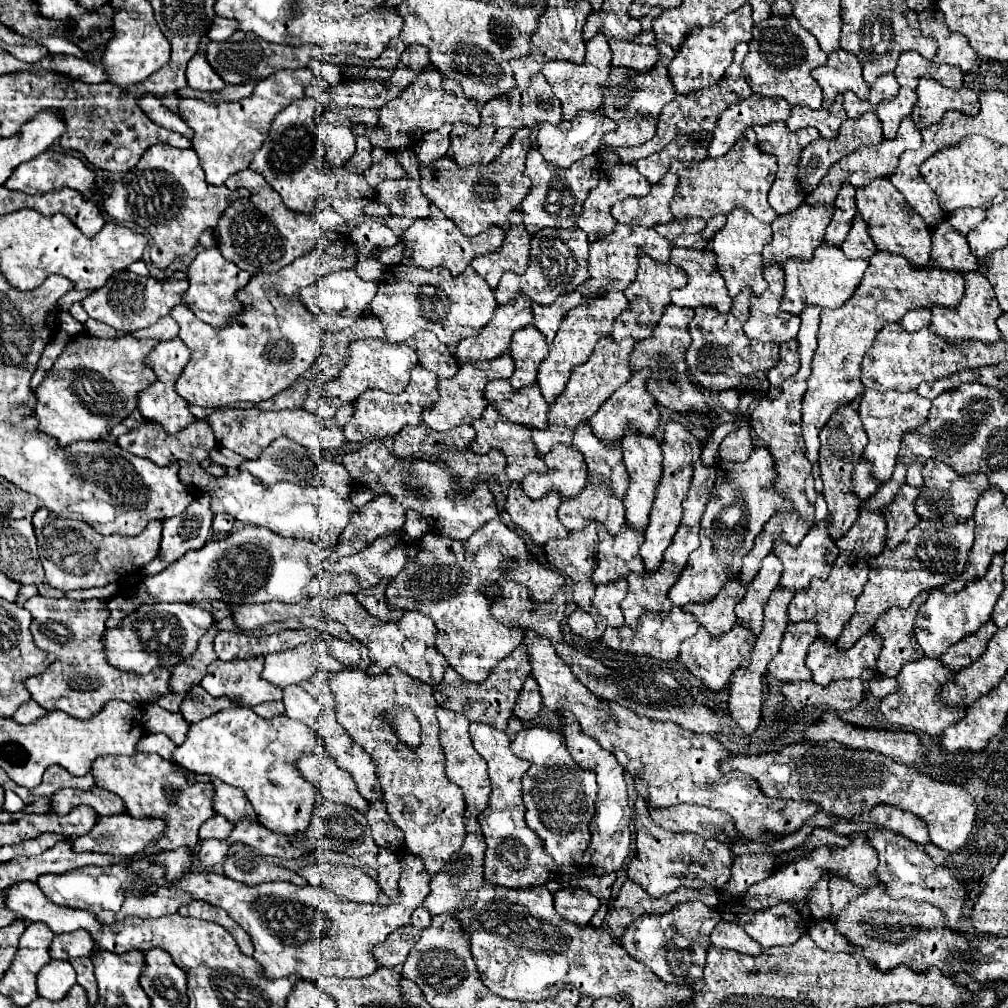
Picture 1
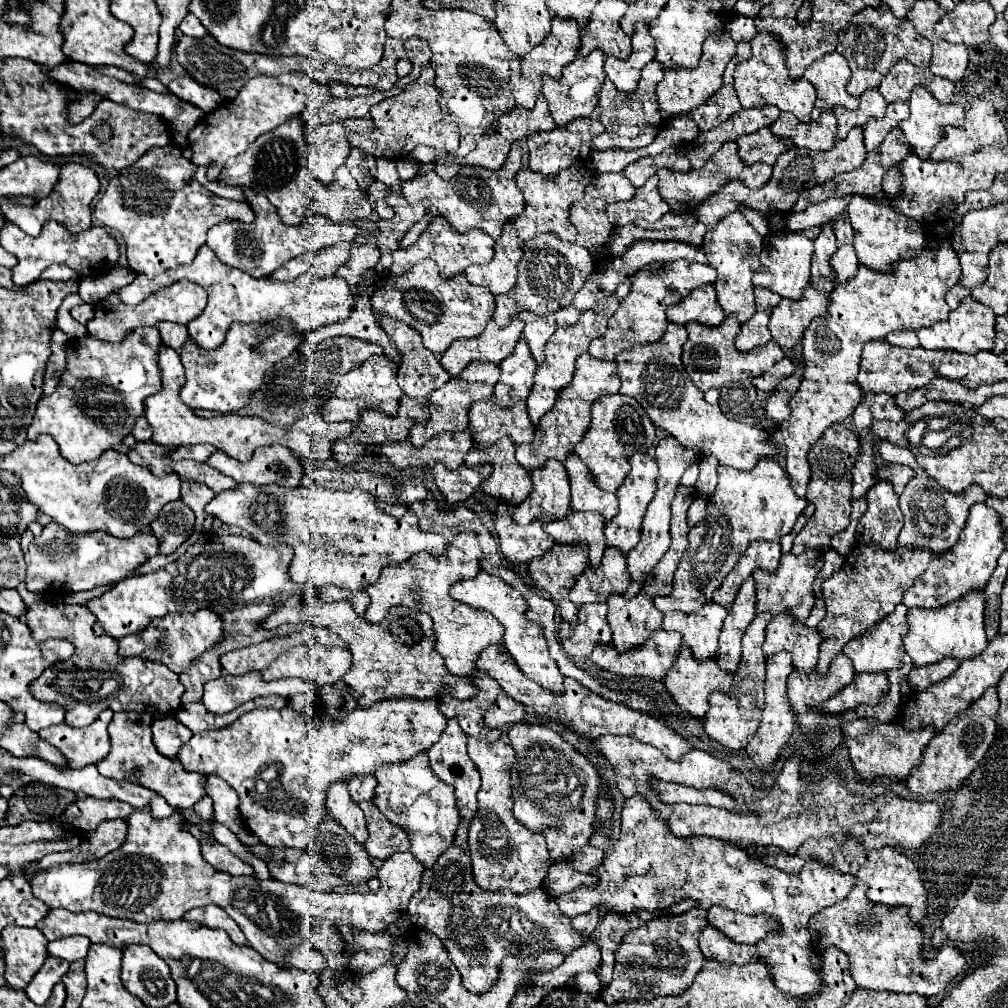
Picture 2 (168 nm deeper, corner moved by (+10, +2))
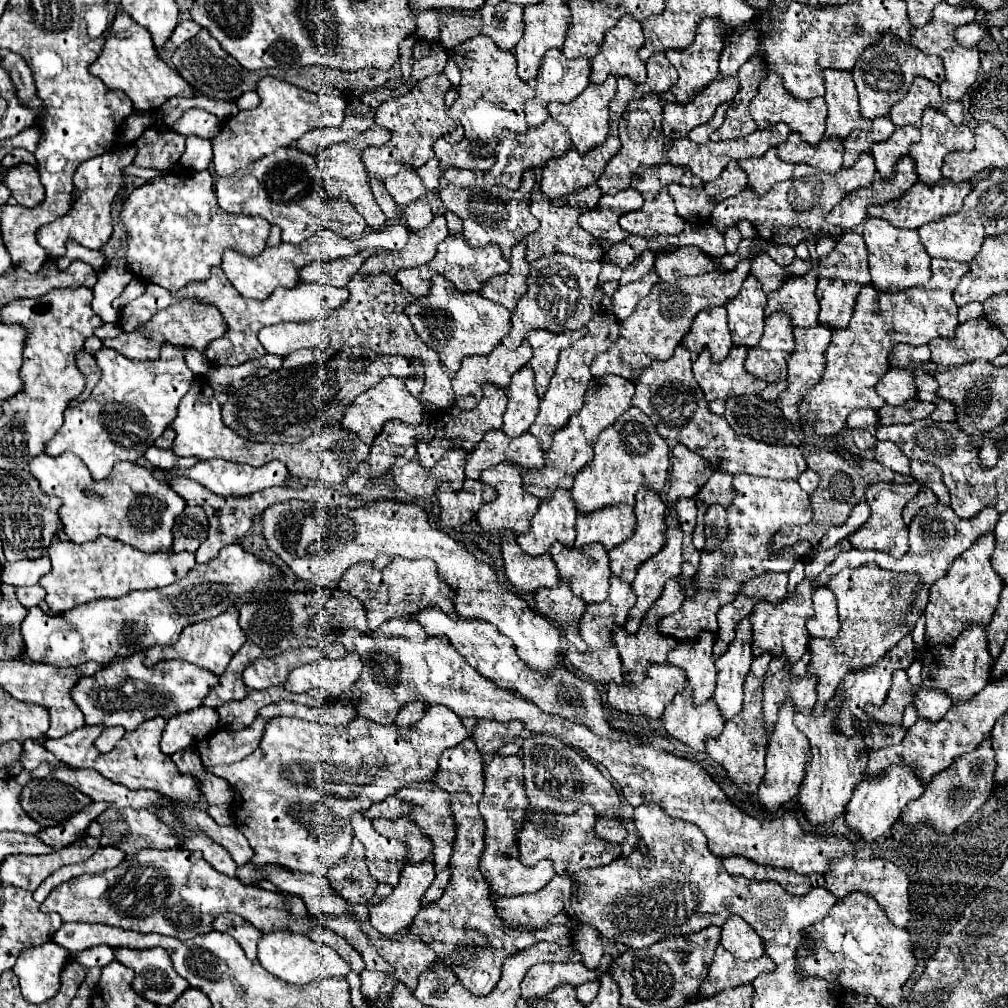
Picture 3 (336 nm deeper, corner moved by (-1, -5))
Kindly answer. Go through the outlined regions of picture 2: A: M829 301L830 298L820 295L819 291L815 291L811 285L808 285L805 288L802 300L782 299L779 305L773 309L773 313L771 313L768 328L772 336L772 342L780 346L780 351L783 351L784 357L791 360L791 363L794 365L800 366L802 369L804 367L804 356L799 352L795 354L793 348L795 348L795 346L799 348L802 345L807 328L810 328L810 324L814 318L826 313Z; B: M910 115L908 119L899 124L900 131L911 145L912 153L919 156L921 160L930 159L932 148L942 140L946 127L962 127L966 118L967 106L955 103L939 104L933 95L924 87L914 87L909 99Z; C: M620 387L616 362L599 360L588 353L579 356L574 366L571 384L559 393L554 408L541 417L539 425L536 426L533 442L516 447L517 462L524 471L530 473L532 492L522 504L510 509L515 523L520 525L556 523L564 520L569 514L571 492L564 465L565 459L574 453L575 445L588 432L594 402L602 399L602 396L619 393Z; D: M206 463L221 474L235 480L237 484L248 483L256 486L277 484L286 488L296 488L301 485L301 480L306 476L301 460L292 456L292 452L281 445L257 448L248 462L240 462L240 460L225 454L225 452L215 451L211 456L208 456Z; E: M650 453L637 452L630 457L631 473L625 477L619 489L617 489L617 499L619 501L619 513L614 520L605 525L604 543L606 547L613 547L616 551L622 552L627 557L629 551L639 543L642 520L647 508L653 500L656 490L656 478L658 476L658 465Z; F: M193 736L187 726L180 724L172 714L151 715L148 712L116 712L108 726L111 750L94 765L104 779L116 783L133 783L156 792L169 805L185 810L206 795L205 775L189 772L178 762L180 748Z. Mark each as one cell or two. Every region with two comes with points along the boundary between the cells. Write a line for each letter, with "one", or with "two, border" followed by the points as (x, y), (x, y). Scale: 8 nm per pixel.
A: one
B: one
C: two, border (563, 463), (557, 459), (550, 458), (542, 467), (530, 473)
D: one
E: one
F: two, border (154, 715), (151, 733), (156, 749), (167, 758), (177, 760)

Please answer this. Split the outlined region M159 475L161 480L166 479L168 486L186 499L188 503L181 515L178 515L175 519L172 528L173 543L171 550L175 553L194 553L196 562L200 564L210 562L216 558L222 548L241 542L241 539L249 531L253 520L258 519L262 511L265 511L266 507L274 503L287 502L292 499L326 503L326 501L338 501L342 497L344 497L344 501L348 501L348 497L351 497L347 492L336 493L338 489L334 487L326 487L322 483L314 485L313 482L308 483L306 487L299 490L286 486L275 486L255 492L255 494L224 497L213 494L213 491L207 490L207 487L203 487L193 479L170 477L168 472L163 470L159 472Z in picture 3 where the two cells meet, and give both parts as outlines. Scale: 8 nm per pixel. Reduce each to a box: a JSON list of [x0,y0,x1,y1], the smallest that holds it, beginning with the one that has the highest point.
[[159,470,351,563],[172,503,209,554]]

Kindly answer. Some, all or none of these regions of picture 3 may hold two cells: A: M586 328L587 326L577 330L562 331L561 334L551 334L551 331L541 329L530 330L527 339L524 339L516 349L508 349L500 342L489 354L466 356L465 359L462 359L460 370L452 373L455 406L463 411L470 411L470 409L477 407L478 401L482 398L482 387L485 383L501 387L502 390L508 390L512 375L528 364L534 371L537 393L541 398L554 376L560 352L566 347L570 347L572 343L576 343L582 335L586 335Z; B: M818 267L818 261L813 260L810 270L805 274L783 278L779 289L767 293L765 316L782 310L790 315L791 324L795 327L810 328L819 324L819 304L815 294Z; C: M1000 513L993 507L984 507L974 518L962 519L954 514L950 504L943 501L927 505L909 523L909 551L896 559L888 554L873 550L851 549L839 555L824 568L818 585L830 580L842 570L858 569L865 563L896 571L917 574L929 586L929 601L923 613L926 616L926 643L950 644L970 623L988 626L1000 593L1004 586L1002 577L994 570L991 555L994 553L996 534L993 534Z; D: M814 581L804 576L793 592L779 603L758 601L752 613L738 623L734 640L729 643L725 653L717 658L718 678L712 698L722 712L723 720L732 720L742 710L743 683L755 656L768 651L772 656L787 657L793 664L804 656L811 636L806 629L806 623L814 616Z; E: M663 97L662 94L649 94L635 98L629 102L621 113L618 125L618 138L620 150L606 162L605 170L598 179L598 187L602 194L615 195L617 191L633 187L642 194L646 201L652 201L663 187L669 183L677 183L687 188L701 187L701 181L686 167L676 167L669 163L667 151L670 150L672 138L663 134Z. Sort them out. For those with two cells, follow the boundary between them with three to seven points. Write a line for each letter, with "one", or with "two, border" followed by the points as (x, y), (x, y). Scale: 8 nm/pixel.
A: two, border (527, 337), (532, 351), (529, 364)
B: one
C: two, border (992, 533), (983, 534), (968, 549), (964, 550), (949, 566), (949, 569), (929, 586)
D: two, border (751, 614), (751, 651), (754, 656)
E: two, border (668, 162), (645, 167), (637, 171), (630, 179), (631, 185)

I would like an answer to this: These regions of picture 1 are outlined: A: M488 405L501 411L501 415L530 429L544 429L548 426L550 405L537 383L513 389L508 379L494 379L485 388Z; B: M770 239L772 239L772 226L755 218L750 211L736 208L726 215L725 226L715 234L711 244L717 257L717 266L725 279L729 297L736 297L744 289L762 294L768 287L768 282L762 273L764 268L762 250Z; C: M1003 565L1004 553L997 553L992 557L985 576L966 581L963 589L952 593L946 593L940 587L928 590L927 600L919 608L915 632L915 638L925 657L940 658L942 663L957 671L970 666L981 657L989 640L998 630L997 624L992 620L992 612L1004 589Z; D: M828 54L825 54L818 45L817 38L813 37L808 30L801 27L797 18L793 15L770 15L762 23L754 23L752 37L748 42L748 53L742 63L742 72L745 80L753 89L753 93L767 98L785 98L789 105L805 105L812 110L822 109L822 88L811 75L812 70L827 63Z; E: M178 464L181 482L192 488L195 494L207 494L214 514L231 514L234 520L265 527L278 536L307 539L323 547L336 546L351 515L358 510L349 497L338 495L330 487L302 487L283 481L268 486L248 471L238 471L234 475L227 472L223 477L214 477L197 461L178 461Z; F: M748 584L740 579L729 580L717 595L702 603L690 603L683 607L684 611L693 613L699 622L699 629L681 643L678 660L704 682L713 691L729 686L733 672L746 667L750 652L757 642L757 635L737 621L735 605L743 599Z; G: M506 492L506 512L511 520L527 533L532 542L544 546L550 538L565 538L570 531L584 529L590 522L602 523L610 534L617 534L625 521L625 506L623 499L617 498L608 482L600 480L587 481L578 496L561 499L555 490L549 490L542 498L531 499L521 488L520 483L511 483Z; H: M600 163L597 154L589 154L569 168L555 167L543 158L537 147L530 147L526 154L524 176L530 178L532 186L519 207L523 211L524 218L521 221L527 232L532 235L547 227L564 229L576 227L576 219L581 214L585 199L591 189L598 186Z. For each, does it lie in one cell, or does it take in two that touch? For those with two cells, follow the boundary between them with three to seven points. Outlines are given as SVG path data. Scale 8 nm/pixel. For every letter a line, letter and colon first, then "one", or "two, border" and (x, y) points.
A: one
B: one
C: two, border (991, 619), (972, 633), (968, 633), (959, 641), (953, 643), (940, 657)
D: one
E: one
F: two, border (737, 622), (727, 630), (716, 635), (713, 635), (700, 625)
G: two, border (562, 499), (557, 508), (557, 514), (562, 524), (569, 531)
H: one

